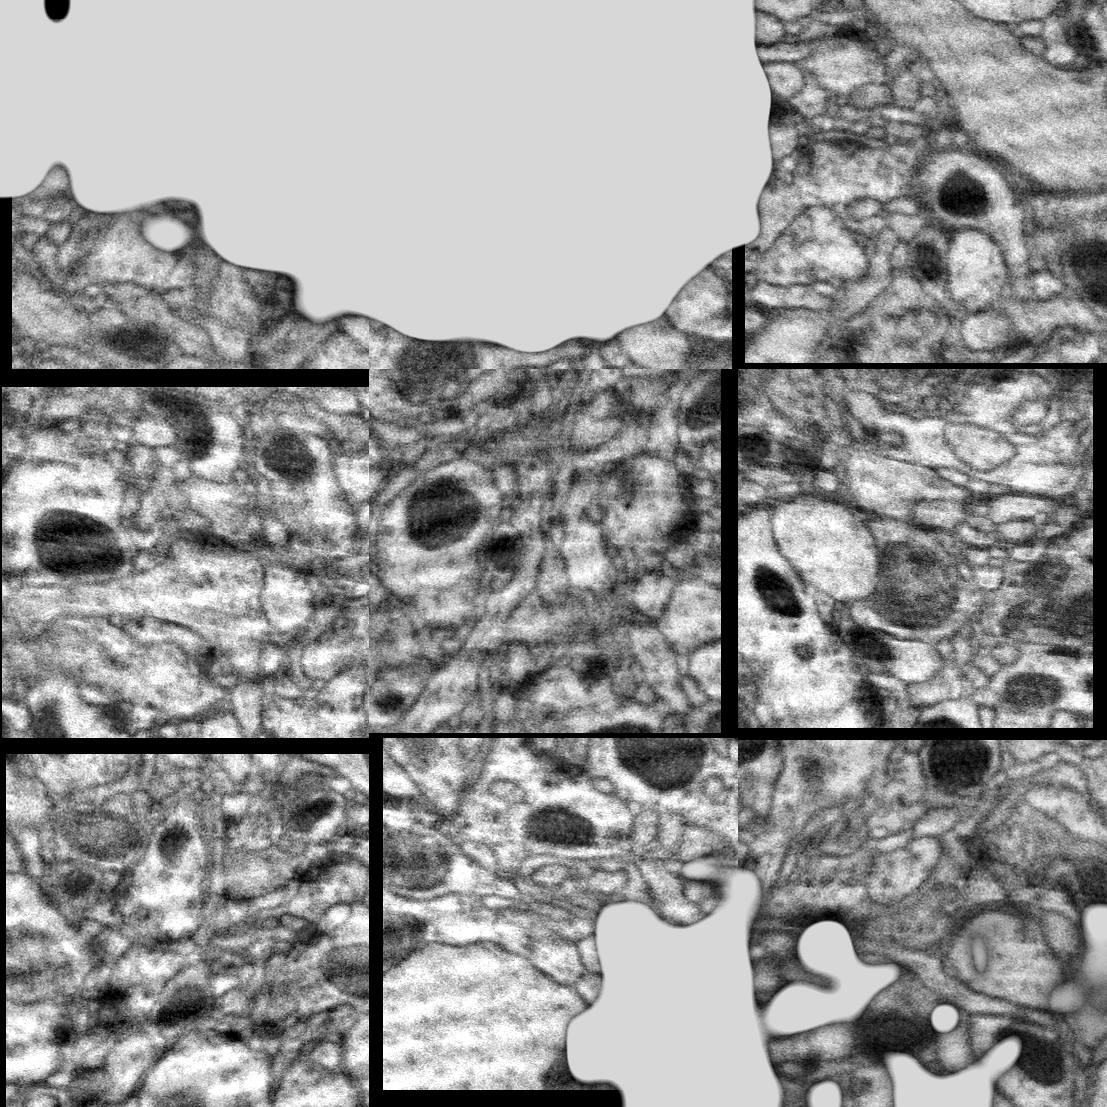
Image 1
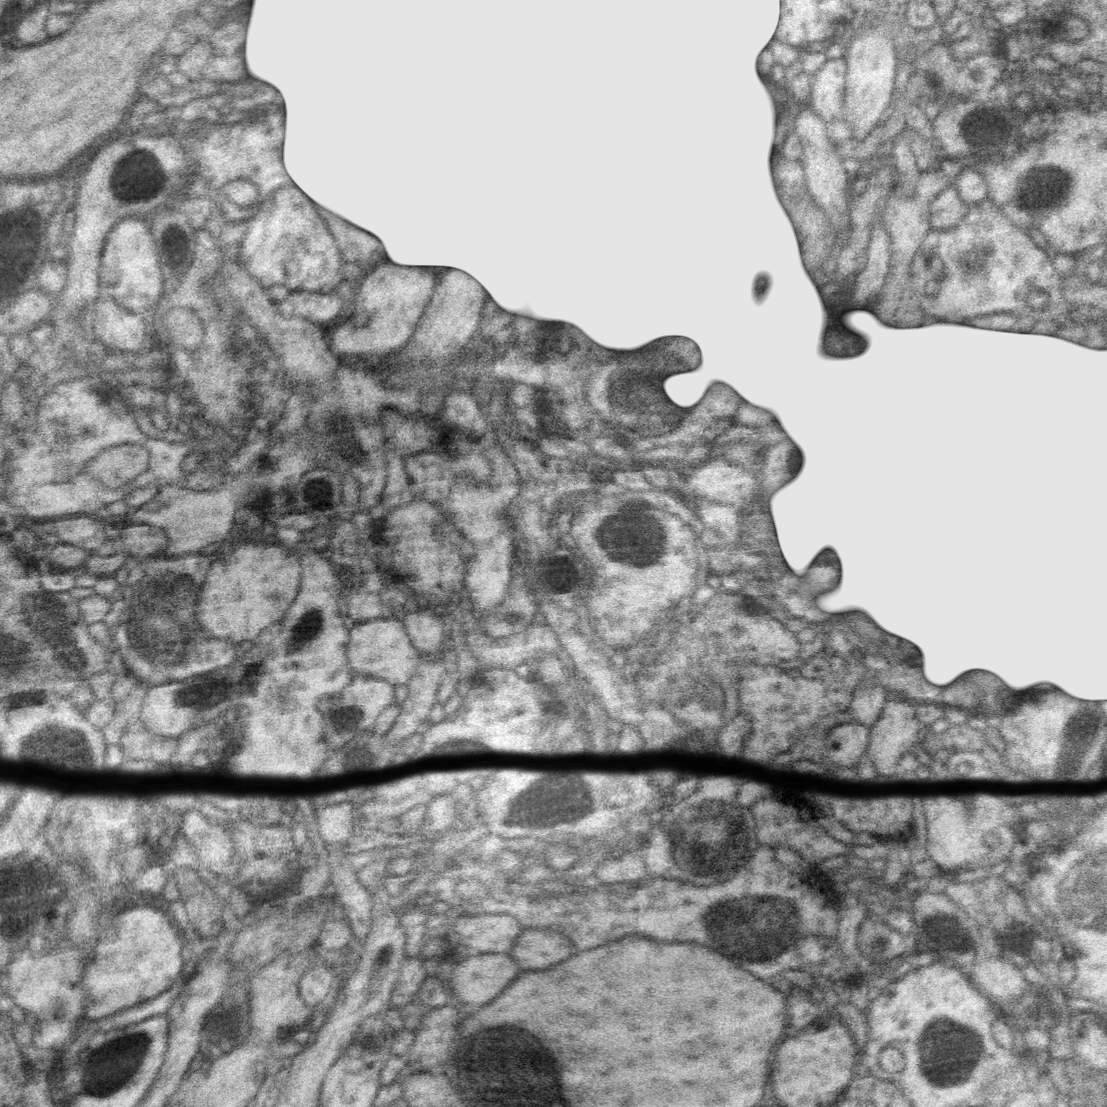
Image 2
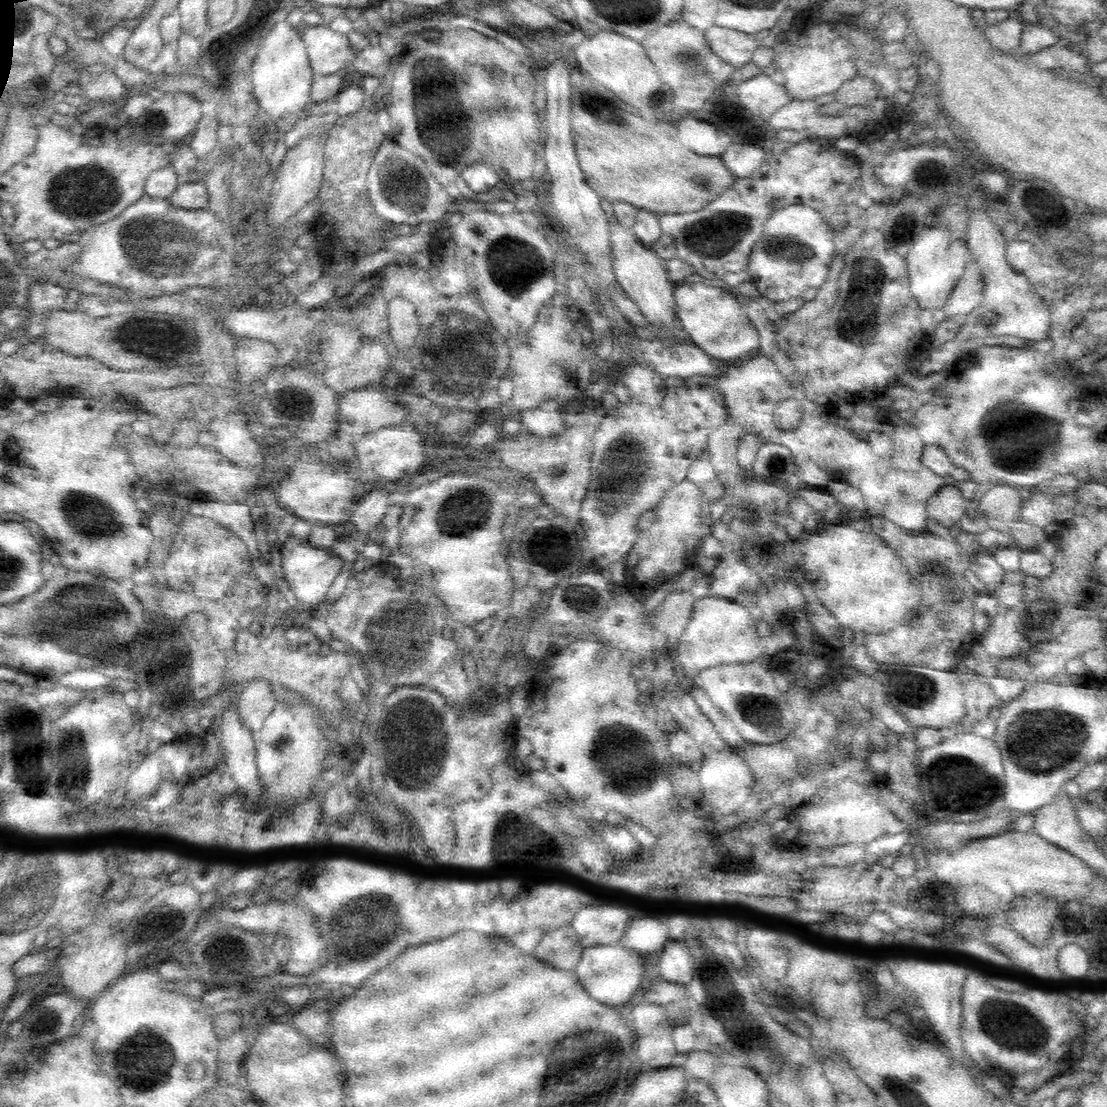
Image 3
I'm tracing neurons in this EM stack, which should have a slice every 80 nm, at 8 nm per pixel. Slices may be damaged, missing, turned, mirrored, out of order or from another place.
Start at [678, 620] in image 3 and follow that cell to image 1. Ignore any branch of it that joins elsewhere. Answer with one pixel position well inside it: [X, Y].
[650, 595]

